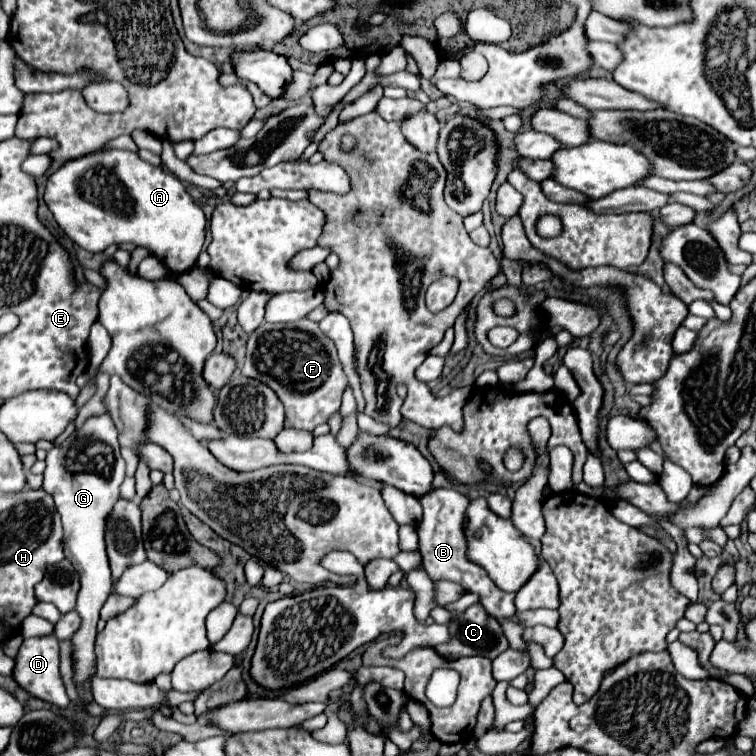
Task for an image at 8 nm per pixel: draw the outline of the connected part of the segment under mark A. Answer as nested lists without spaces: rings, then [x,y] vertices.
[[[97,150],[75,160],[67,160],[49,180],[45,188],[45,204],[51,210],[59,228],[81,248],[89,252],[103,252],[109,244],[137,242],[159,258],[173,274],[191,270],[205,242],[205,214],[189,196],[179,178],[161,166],[151,166],[139,154],[129,150]]]

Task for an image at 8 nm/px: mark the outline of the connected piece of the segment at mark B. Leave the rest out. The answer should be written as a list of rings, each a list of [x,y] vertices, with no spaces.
[[[433,488],[427,496],[421,496],[419,502],[423,506],[423,520],[417,528],[417,534],[421,540],[423,566],[429,572],[429,576],[433,580],[457,582],[465,592],[477,594],[487,614],[491,614],[497,620],[513,616],[517,612],[515,594],[499,590],[483,568],[467,560],[467,540],[465,540],[463,524],[465,524],[465,510],[467,510],[469,498],[457,492],[455,488]]]

